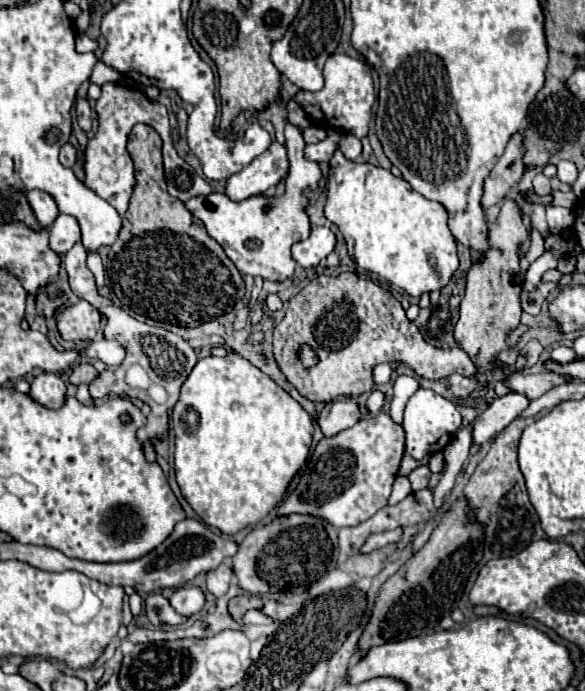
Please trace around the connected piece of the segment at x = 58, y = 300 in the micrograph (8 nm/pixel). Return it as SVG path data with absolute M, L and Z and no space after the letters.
M39 293L37 295L37 313L41 315L41 317L51 317L51 315L55 315L55 309L57 307L61 307L65 303L65 297L59 293L55 299L49 299L49 295L47 293Z

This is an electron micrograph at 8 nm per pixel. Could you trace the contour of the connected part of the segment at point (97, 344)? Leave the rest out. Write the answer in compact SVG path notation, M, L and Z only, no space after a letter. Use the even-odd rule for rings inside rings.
M105 339L89 343L83 349L83 353L87 353L89 357L101 359L109 367L117 367L123 361L123 357L125 357L125 349L117 341L105 341Z

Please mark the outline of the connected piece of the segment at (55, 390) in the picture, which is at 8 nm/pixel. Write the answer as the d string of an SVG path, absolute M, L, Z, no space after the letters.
M41 373L31 381L31 391L29 395L41 403L43 407L49 409L57 409L63 407L65 403L65 393L67 393L67 385L63 383L63 379L55 373Z

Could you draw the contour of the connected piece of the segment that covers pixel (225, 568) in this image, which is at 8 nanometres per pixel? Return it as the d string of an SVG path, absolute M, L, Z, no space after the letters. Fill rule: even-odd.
M221 563L217 569L207 573L207 589L215 597L221 597L221 595L227 593L231 579L233 579L233 567L231 567L231 563Z

